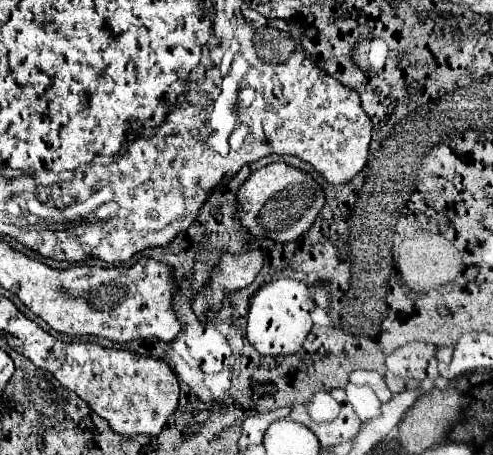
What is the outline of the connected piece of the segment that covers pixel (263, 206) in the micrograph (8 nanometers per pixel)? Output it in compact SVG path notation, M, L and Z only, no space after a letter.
M283 162L259 168L237 190L237 214L241 226L253 238L271 238L275 242L297 240L311 228L323 204L325 196L321 186L309 174Z

